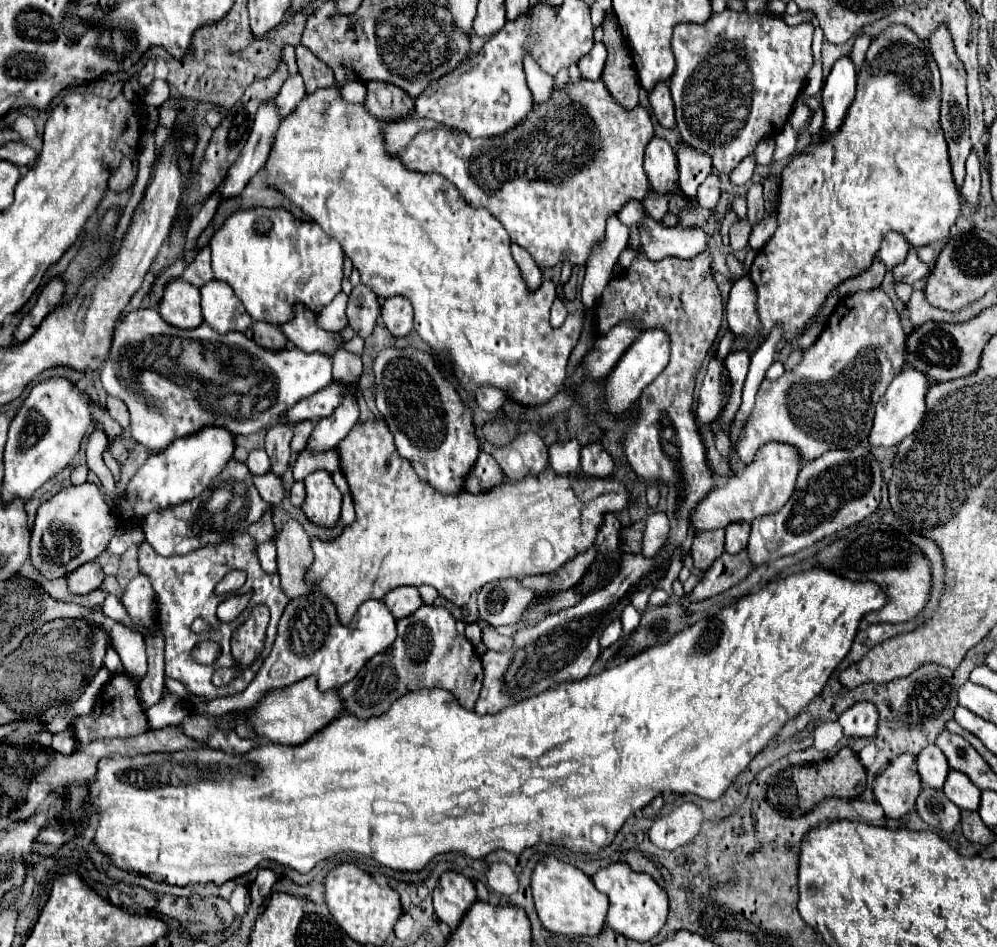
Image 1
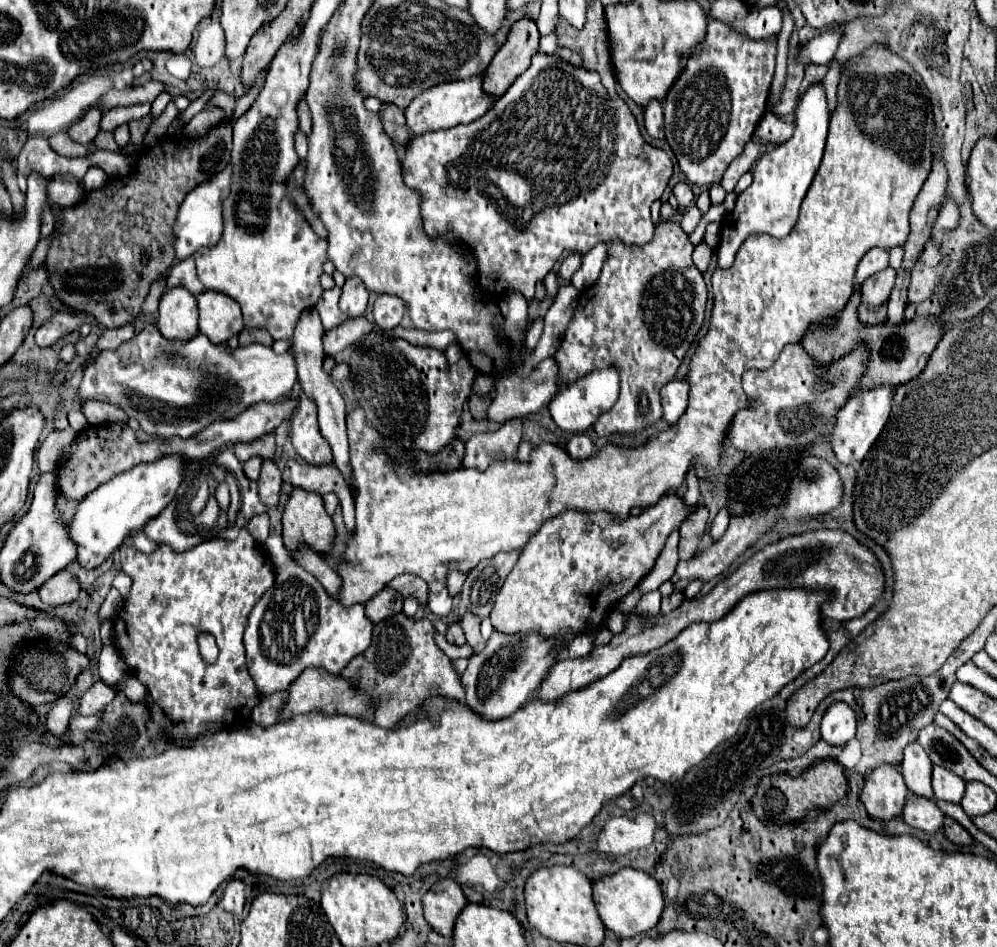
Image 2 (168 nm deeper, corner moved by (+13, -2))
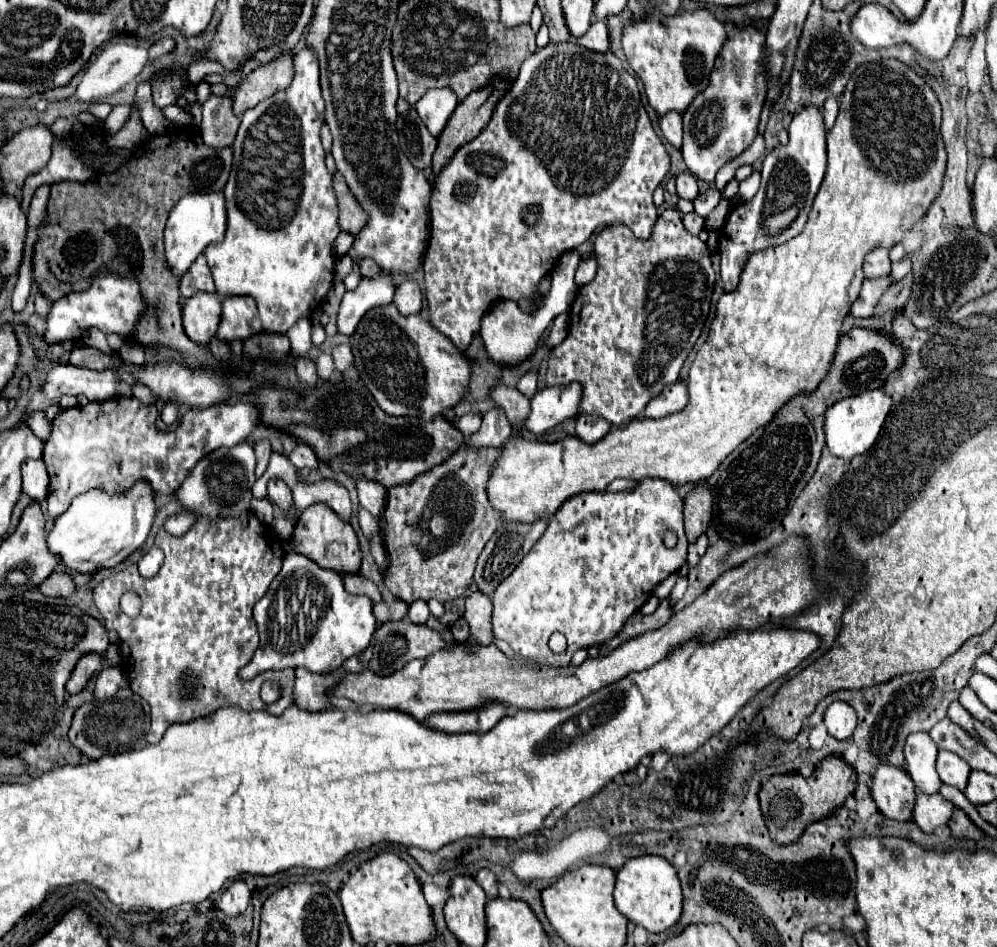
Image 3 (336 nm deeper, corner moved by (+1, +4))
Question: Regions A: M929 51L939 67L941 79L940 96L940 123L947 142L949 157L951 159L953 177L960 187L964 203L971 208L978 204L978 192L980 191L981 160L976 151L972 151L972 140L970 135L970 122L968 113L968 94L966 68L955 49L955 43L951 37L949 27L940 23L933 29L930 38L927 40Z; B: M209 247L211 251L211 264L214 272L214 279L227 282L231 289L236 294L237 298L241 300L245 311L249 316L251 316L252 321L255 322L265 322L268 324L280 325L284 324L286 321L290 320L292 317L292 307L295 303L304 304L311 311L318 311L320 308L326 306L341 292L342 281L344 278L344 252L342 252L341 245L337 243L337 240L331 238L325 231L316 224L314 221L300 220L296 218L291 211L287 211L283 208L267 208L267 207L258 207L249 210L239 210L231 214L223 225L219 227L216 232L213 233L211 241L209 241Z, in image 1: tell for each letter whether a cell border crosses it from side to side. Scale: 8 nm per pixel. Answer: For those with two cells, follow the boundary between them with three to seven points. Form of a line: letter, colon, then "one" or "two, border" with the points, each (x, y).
A: two, border (972, 151), (965, 160), (965, 174), (961, 187)
B: one

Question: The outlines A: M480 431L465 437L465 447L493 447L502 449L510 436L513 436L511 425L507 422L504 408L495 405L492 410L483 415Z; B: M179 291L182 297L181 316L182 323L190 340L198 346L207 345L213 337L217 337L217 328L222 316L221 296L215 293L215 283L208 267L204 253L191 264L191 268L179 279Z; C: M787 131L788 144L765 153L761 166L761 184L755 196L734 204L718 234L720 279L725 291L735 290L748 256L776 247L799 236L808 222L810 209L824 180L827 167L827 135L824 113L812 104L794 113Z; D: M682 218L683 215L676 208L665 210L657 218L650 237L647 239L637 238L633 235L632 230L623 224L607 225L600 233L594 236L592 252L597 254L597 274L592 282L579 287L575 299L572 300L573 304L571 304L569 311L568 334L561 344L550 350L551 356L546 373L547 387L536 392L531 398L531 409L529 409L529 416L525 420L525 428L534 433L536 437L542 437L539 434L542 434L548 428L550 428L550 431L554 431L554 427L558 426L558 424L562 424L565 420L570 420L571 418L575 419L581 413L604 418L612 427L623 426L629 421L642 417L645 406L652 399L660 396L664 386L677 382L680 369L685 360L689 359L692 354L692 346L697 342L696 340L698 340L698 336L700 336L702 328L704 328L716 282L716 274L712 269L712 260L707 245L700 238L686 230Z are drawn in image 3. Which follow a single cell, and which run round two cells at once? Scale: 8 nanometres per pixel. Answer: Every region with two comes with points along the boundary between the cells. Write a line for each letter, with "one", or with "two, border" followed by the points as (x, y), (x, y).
A: one
B: two, border (214, 293), (197, 291), (182, 300)
C: one
D: two, border (547, 387), (576, 381), (582, 388), (579, 404), (581, 412)

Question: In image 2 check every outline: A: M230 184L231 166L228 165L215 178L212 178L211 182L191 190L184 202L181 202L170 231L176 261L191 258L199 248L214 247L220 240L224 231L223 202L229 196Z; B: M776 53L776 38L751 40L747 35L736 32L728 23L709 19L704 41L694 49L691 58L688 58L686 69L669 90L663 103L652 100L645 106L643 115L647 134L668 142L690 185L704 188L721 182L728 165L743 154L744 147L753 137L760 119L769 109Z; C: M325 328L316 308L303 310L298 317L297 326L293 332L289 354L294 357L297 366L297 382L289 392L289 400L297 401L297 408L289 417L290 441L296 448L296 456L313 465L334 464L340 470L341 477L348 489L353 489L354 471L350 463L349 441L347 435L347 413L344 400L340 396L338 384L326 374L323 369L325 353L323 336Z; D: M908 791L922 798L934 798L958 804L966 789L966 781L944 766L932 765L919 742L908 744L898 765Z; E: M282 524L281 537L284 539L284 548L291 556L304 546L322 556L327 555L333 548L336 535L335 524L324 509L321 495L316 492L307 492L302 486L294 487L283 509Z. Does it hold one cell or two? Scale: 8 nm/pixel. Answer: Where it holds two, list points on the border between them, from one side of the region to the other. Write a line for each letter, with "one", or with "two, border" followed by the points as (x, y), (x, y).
A: one
B: two, border (663, 103), (664, 121), (665, 138)
C: two, border (298, 379), (301, 388), (315, 401), (316, 424), (321, 436), (330, 446), (333, 463)
D: two, border (933, 765), (930, 784), (934, 797)
E: one

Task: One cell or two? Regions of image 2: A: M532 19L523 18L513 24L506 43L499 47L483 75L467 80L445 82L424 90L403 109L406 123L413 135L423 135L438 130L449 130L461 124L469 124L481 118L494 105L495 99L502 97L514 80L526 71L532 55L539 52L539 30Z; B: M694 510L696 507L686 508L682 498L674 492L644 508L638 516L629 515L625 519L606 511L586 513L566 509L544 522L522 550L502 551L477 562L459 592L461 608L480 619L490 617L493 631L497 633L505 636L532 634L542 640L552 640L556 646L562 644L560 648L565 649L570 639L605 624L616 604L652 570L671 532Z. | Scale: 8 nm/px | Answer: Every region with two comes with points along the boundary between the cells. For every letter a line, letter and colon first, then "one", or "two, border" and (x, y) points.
A: two, border (483, 75), (481, 80), (482, 91), (494, 99)
B: two, border (521, 550), (517, 561), (505, 577), (494, 598), (489, 616)

